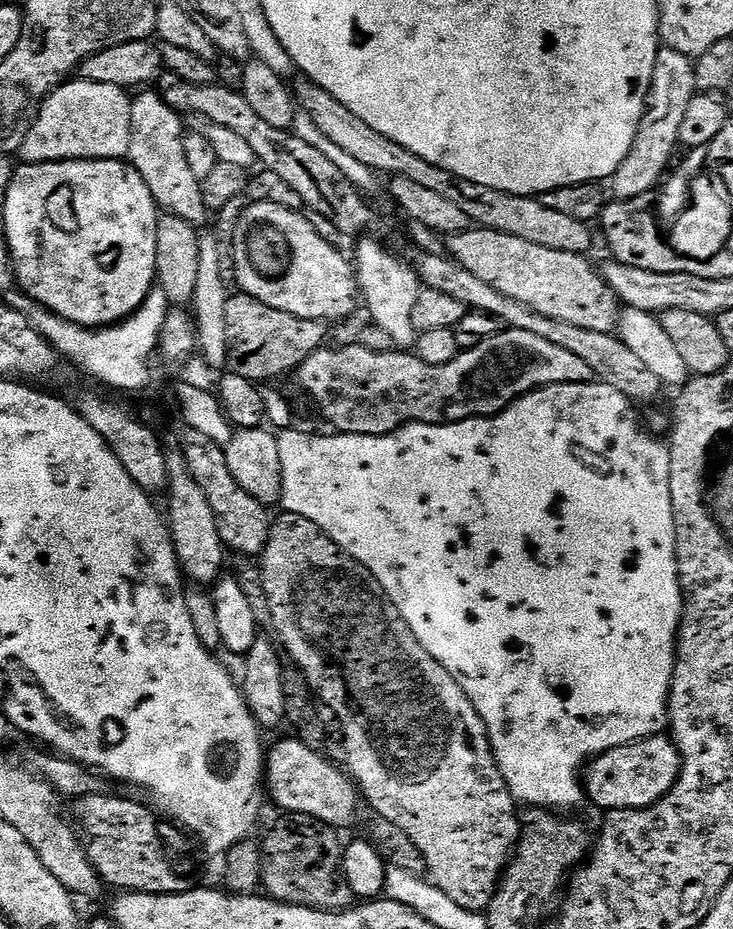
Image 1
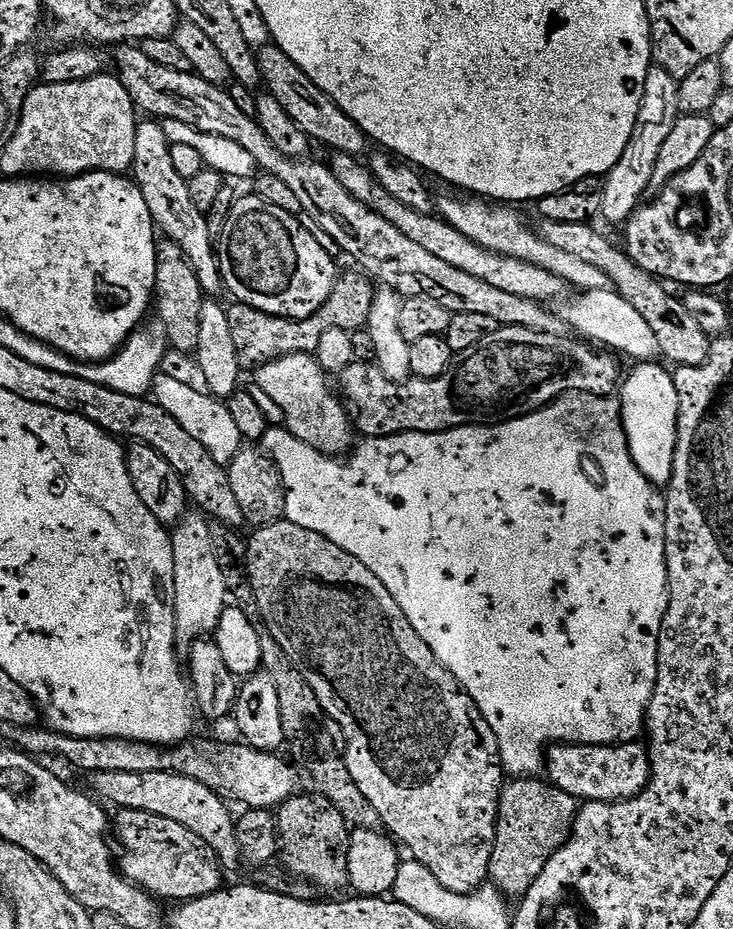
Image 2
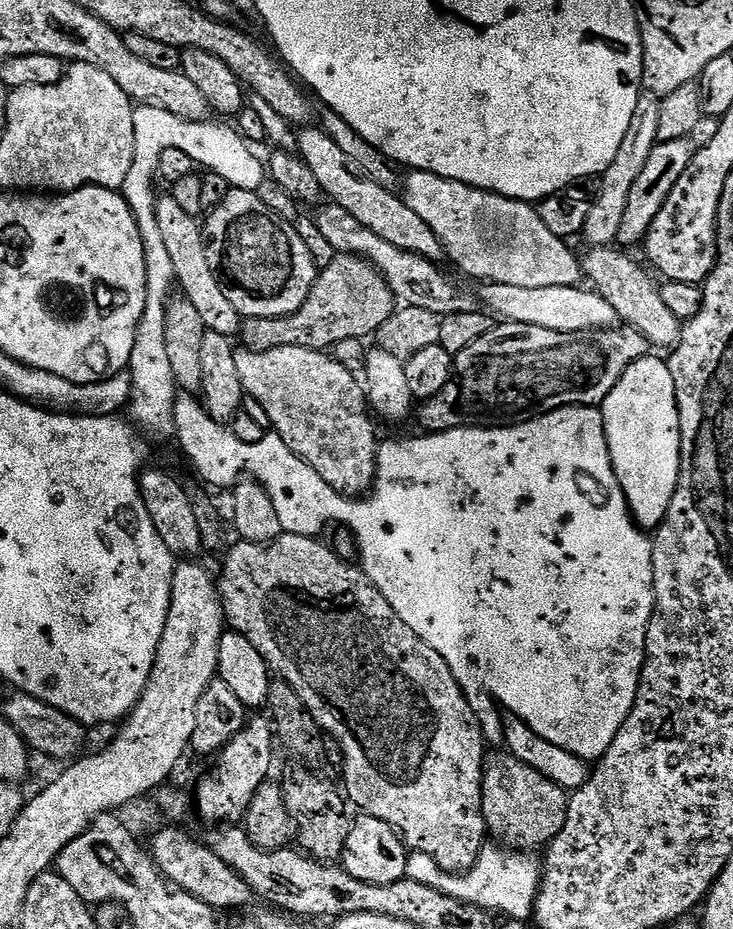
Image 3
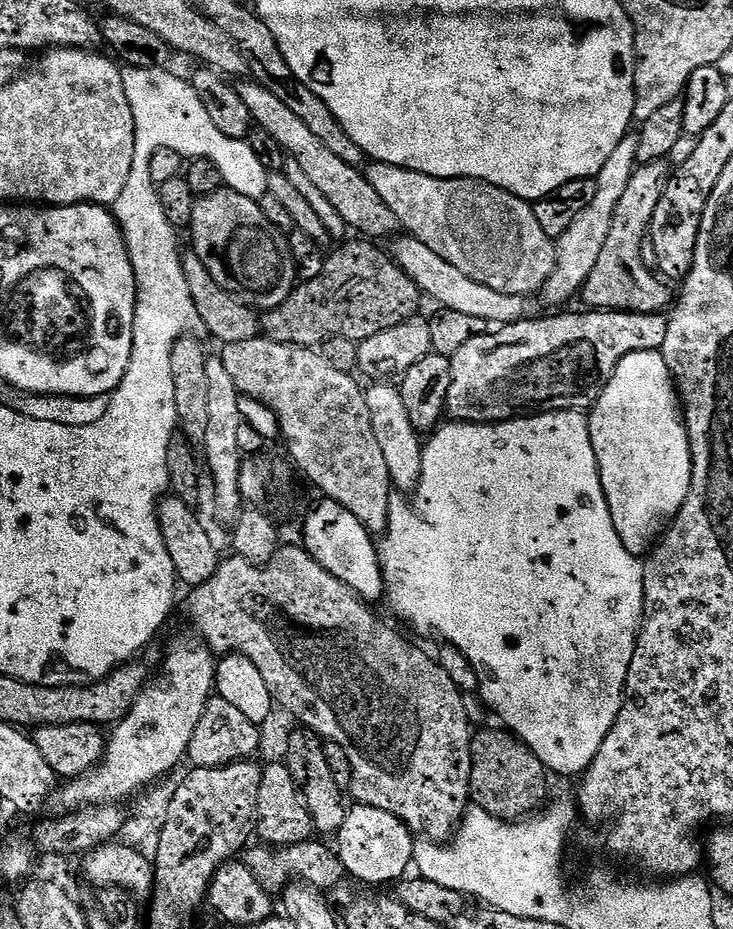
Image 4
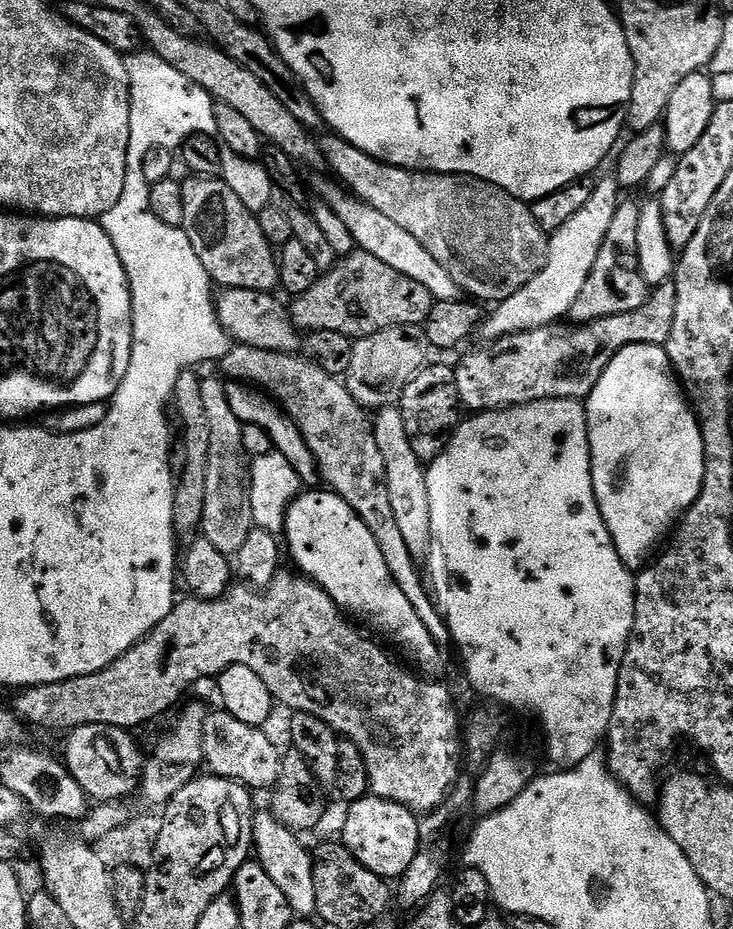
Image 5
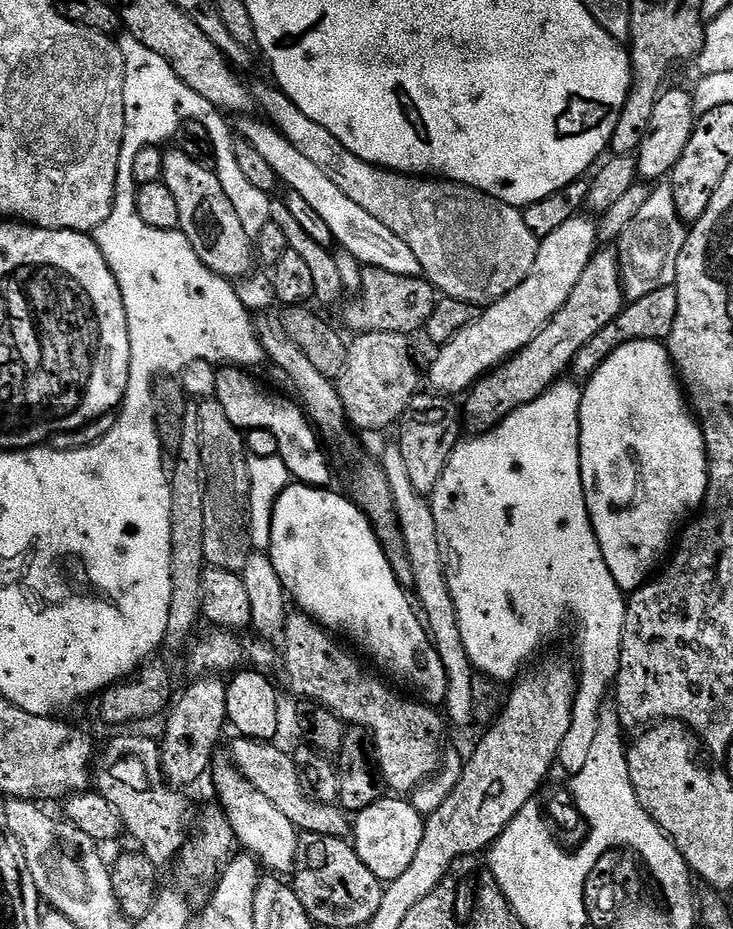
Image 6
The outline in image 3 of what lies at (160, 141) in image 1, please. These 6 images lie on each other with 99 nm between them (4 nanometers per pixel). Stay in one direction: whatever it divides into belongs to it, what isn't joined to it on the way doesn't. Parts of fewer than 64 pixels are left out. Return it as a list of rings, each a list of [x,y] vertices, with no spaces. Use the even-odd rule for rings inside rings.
[[[171,194],[161,195],[157,199],[156,217],[158,231],[162,234],[162,243],[166,245],[166,251],[170,253],[170,263],[174,266],[175,283],[182,294],[190,298],[190,302],[198,309],[205,329],[223,336],[235,337],[239,333],[242,317],[238,310],[234,310],[234,305],[228,301],[222,286],[216,281],[214,270],[210,270],[210,262],[206,262],[201,221],[195,216],[186,214],[186,210],[182,210],[178,202],[174,202]]]

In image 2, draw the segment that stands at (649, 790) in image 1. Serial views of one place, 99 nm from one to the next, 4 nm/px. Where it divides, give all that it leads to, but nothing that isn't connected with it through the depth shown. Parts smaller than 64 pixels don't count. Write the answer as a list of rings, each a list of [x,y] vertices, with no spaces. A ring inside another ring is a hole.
[[[640,742],[619,744],[553,744],[547,749],[542,764],[548,773],[546,779],[553,788],[570,794],[577,802],[606,802],[632,800],[648,784],[652,767],[648,750]]]

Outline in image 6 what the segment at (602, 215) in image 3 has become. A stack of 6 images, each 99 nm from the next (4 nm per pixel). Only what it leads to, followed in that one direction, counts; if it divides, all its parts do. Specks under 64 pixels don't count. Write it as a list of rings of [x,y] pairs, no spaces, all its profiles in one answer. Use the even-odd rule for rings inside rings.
[[[580,214],[566,222],[566,226],[558,226],[554,234],[543,237],[534,271],[510,294],[487,305],[470,326],[437,351],[440,353],[432,369],[426,372],[427,383],[429,380],[440,394],[467,393],[477,380],[522,351],[552,321],[554,314],[566,306],[570,294],[574,294],[574,286],[582,278],[582,270],[586,270],[596,251],[597,221],[583,220]]]

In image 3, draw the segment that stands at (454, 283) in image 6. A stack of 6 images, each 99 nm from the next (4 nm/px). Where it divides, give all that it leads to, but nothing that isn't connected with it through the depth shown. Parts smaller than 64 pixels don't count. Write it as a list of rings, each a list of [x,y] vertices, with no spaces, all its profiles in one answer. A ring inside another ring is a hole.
[[[412,170],[407,175],[402,180],[402,199],[407,202],[414,215],[422,218],[422,222],[426,222],[430,230],[434,230],[438,242],[444,248],[445,257],[449,261],[452,259],[466,275],[473,276],[479,282],[502,286],[574,287],[581,283],[582,264],[578,256],[564,245],[564,236],[553,234],[542,222],[542,218],[538,218],[535,207],[529,201],[515,200],[429,172]]]

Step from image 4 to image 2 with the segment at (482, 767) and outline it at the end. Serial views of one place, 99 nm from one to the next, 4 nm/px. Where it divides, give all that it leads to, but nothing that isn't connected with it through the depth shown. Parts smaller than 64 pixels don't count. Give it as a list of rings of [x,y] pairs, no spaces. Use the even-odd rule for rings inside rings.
[[[512,778],[500,789],[498,814],[496,815],[496,845],[490,858],[488,880],[491,887],[498,889],[505,897],[522,898],[534,886],[538,874],[546,866],[546,862],[568,840],[572,823],[576,821],[578,802],[570,794],[553,788],[544,778]]]

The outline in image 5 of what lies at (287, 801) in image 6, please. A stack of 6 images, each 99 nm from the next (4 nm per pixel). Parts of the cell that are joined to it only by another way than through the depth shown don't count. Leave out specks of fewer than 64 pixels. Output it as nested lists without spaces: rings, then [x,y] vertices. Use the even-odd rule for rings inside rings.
[[[223,710],[209,711],[202,734],[202,750],[204,751],[204,764],[211,775],[221,776],[227,780],[236,780],[249,790],[268,787],[271,789],[275,785],[280,770],[280,756],[270,741],[267,740],[263,728],[246,726],[246,722],[238,722],[238,718],[234,718]]]

